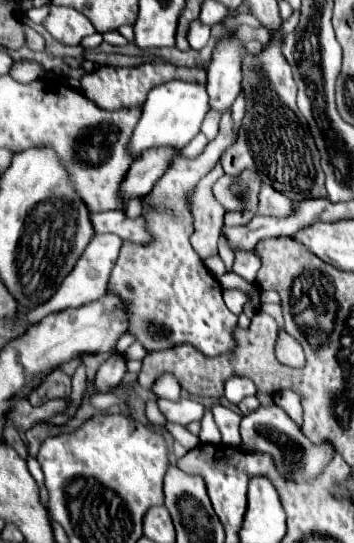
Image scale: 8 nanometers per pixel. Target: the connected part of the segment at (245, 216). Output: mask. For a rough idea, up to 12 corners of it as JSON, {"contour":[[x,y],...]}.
{"contour":[[229,212],[225,225],[229,227],[246,225],[252,212]]}

